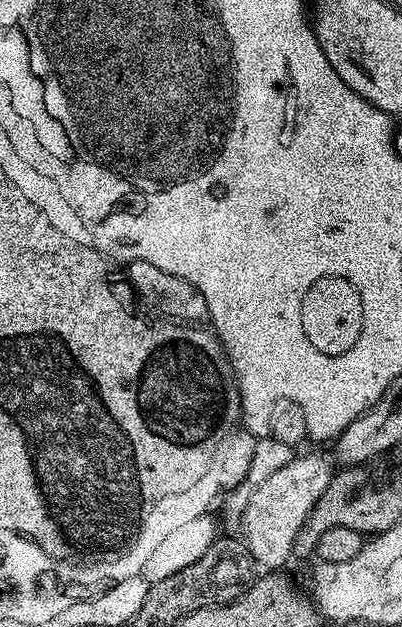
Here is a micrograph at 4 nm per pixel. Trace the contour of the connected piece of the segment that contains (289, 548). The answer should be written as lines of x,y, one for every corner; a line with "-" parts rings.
322,454
295,456
291,462
284,464
280,472
275,472
269,480
264,480
248,500
240,517
242,524
241,541
246,543
248,552
259,567
267,566
270,572
277,571
296,550
298,533
306,523
306,517
328,488
336,470
331,459

